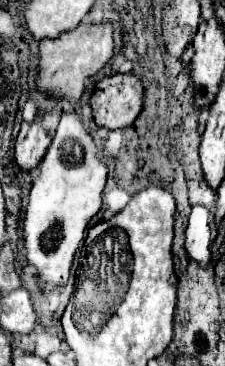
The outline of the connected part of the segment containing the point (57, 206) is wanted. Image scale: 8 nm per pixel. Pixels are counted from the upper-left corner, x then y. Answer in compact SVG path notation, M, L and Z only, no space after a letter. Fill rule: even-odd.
M64 112L54 140L42 158L36 180L30 190L30 202L24 216L24 246L28 264L36 266L40 286L64 286L76 250L86 238L90 220L102 206L102 190L108 176L108 164L92 134L82 126L76 112Z

